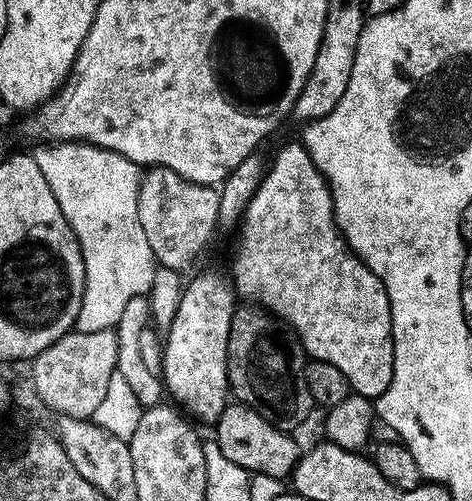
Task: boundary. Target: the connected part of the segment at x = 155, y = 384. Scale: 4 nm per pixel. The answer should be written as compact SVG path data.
M84 141L46 143L38 148L42 149L33 150L33 159L44 179L48 179L48 187L52 187L52 195L56 195L56 203L64 211L64 219L68 219L84 259L84 299L80 303L77 332L104 331L116 326L116 371L131 384L143 408L157 405L163 398L164 387L157 372L148 367L142 351L144 327L151 322L147 294L156 268L152 247L148 247L144 226L140 224L138 200L143 170L124 155Z

